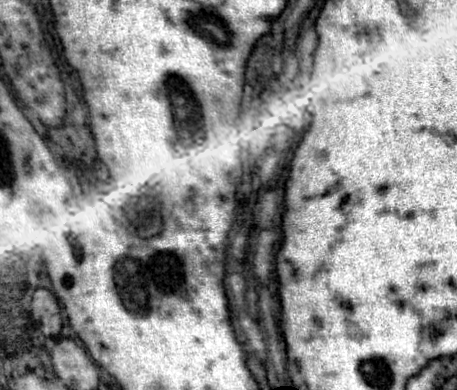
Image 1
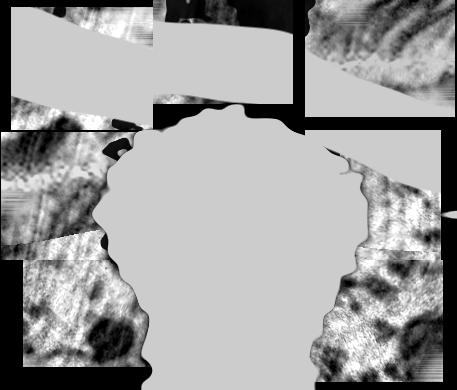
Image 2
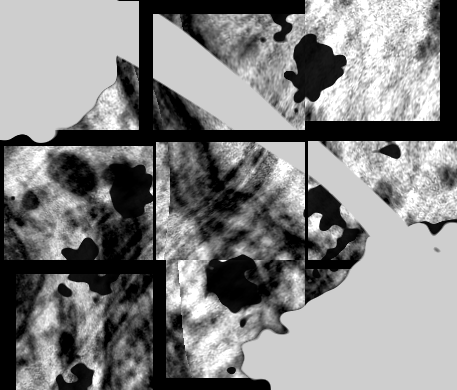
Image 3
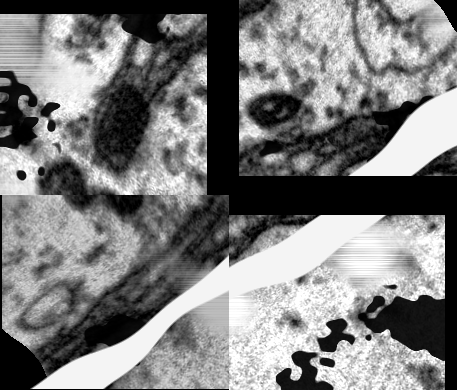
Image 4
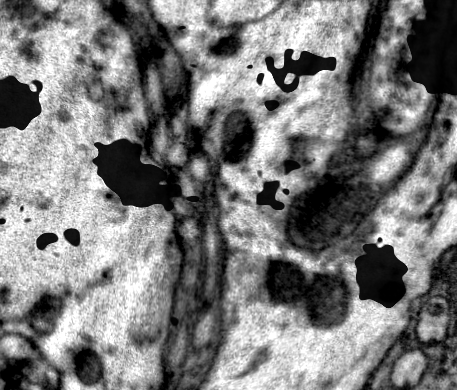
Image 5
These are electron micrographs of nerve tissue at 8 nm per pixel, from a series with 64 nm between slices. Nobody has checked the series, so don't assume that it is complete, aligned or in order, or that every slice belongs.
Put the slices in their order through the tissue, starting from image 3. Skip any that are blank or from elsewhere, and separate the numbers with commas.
3, 4, 5, 1, 2

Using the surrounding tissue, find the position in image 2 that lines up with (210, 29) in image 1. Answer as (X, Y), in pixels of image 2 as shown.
(115, 337)

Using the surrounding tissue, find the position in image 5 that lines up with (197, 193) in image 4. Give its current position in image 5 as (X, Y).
(222, 201)

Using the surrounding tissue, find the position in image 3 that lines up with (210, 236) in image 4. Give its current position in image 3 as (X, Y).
(209, 198)

